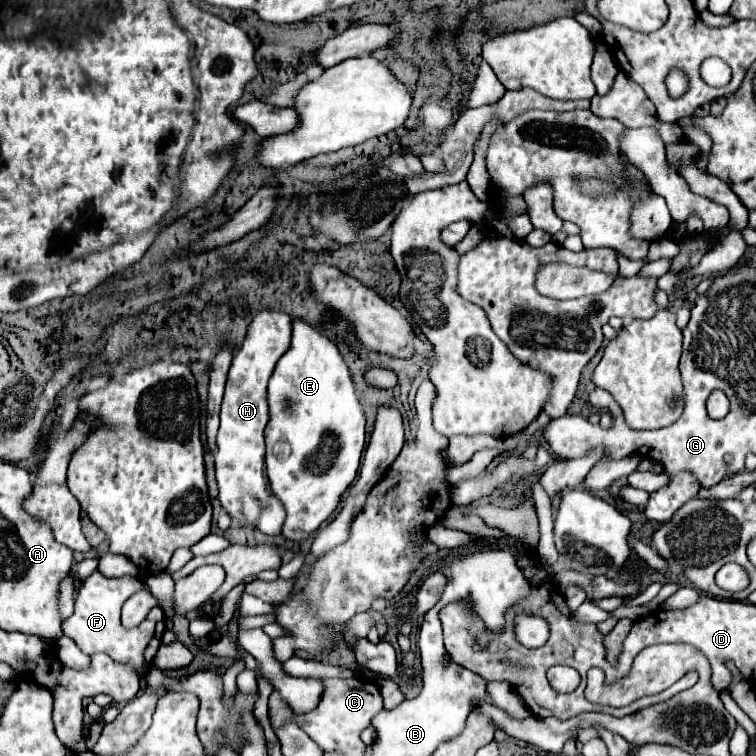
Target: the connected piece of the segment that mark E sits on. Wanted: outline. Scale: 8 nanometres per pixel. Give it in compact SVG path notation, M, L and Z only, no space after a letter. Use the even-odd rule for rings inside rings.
M294 319L294 339L288 353L278 361L270 385L268 385L268 403L270 403L270 423L266 427L266 471L270 479L272 493L284 503L286 507L286 523L282 535L292 541L308 539L338 507L342 493L354 483L360 457L366 445L366 419L362 407L358 403L358 395L354 391L354 383L348 373L348 365L344 363L338 347L318 333L314 327ZM334 433L340 441L340 449L336 453L334 463L328 471L312 473L306 469L306 463L312 459L314 453L320 451L322 437Z

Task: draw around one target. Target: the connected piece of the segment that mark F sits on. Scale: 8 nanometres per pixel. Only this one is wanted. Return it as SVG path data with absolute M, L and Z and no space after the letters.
M94 571L90 577L86 577L80 583L78 597L76 597L76 609L68 619L62 621L62 633L66 637L70 637L80 647L80 651L84 651L86 655L94 655L94 653L102 651L102 653L110 655L114 661L134 665L138 669L138 673L142 675L152 665L154 655L156 655L158 647L162 645L164 623L166 623L164 611L160 607L154 607L142 625L138 625L134 629L122 627L120 609L122 609L124 601L142 589L148 589L144 579L138 579L132 575L114 579L114 577L104 577L100 571Z

